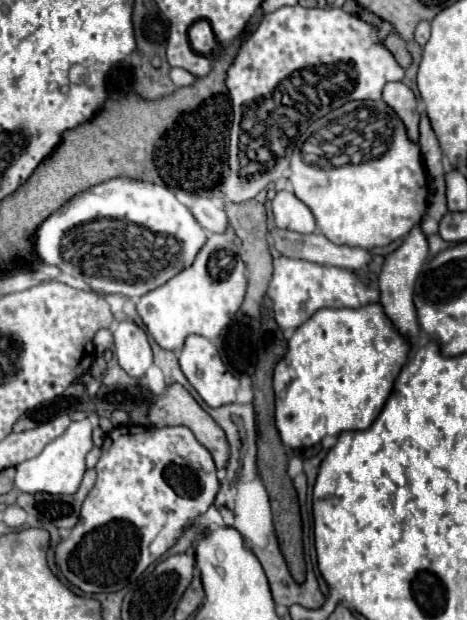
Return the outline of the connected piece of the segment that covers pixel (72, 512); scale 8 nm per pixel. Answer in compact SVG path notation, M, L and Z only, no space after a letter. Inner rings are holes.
M87 470L79 490L71 496L51 496L51 494L19 494L17 504L41 522L51 522L57 528L73 528L79 520L79 510L95 484L95 470Z

